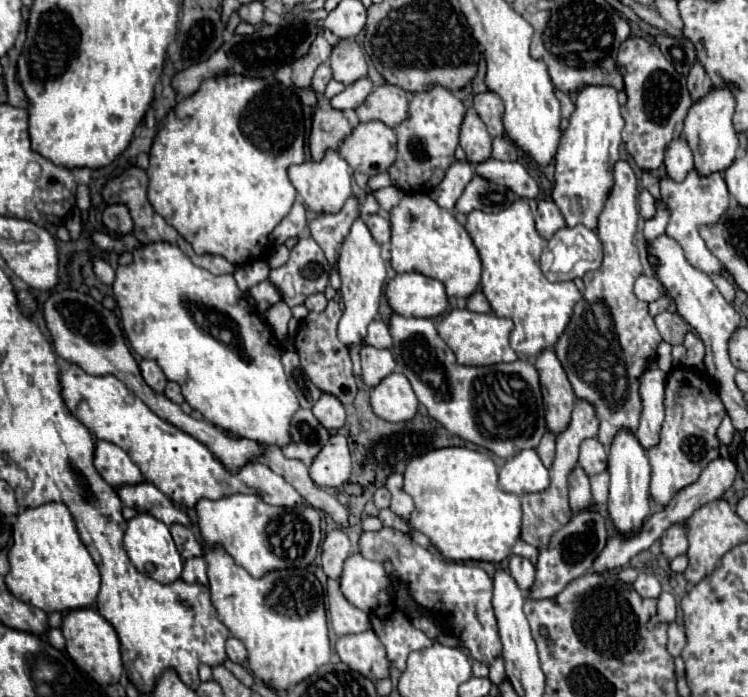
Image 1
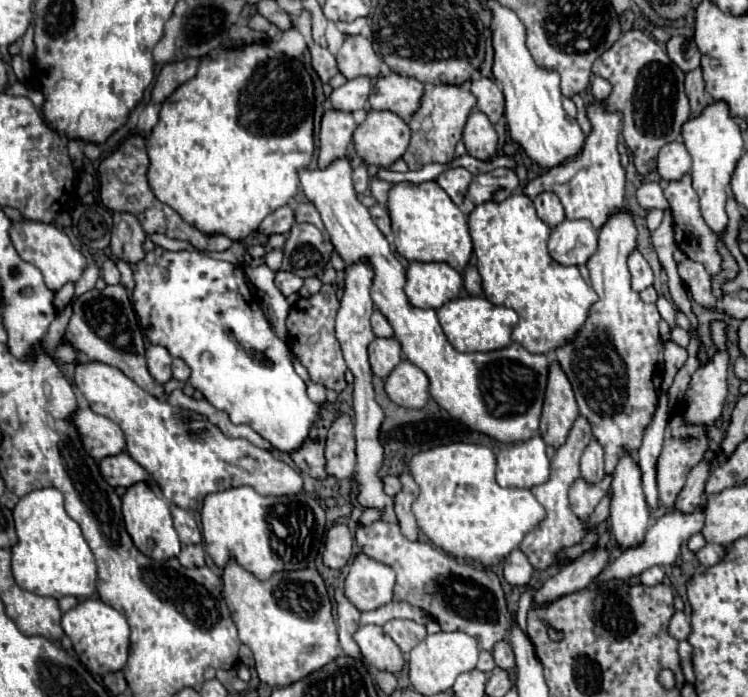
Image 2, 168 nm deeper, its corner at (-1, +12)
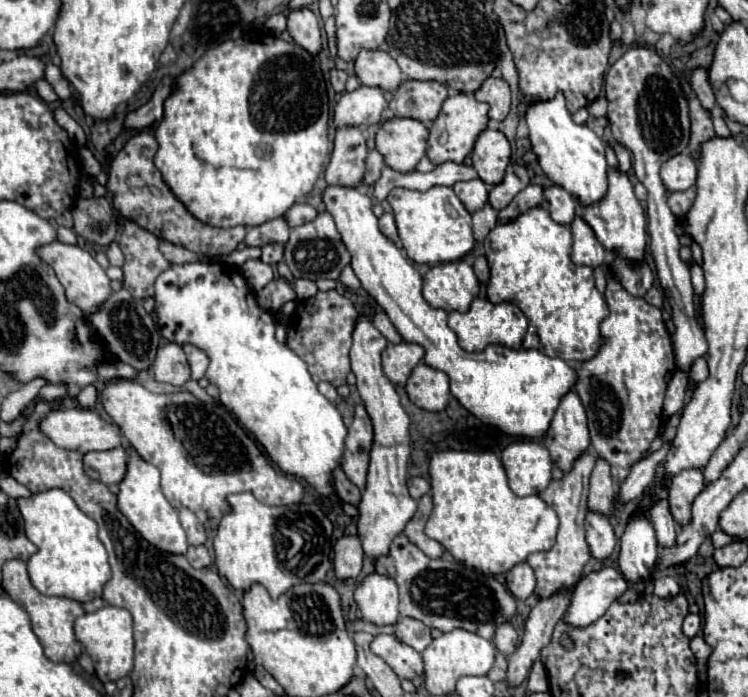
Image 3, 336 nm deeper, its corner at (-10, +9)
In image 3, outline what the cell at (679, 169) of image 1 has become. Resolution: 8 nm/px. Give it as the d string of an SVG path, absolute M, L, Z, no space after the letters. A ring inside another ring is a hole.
M680 153L662 163L660 177L668 191L684 191L696 183L696 163L690 155Z

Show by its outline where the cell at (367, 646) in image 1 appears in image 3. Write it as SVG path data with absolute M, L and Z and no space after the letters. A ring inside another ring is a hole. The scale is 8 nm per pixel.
M376 635L370 649L382 657L400 679L414 679L424 673L422 655L396 635Z

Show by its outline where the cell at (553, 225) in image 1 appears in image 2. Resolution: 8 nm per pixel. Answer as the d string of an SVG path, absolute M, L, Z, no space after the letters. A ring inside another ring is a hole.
M543 192L539 194L535 200L535 208L537 208L537 216L547 224L547 226L557 226L559 222L565 220L565 210L561 200L553 194L553 192Z

